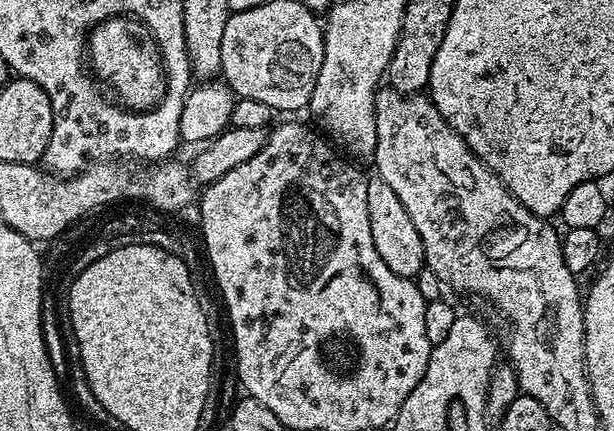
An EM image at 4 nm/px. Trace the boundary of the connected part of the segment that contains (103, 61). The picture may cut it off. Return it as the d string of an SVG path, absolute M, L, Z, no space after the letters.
M115 16L102 21L92 29L86 41L86 56L91 71L115 93L123 107L134 112L146 112L164 99L166 64L156 37L140 20L131 16Z

